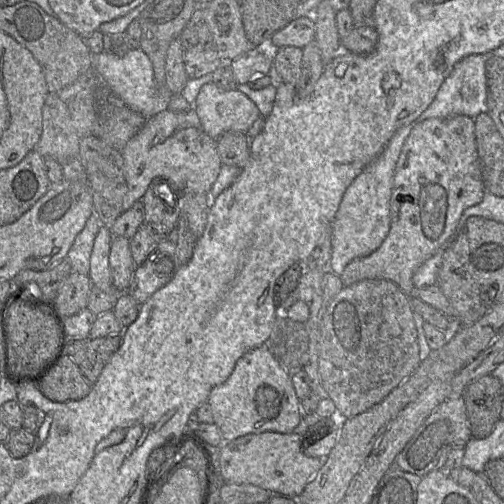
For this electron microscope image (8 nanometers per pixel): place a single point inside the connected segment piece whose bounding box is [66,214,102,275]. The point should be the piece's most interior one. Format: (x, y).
(79, 254)

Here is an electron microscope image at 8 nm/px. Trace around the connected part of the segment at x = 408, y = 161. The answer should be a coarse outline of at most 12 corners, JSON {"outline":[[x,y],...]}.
{"outline":[[474,118],[417,123],[390,230],[344,286],[413,275],[484,196]]}

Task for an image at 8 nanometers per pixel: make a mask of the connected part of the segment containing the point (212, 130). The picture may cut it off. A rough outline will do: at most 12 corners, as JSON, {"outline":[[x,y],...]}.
{"outline":[[200,88],[193,108],[213,139],[260,116],[244,93]]}

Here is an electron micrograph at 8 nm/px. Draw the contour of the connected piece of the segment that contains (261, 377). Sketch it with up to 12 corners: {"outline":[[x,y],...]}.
{"outline":[[265,344],[207,402],[223,441],[292,433],[304,415]]}

